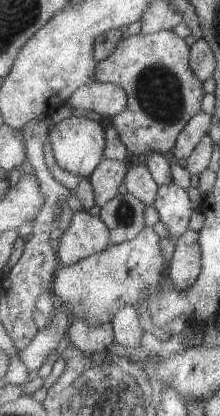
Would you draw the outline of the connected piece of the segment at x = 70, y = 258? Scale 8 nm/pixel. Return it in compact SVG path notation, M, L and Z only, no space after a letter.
M83 209L75 213L71 226L57 245L62 266L72 266L108 250L112 231L101 216L93 216Z

